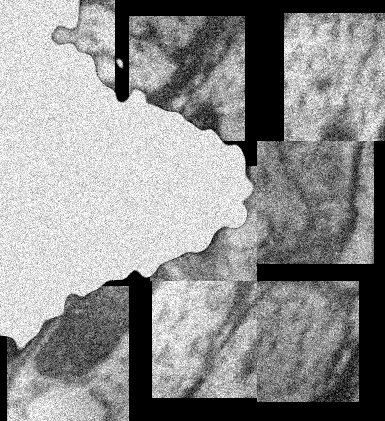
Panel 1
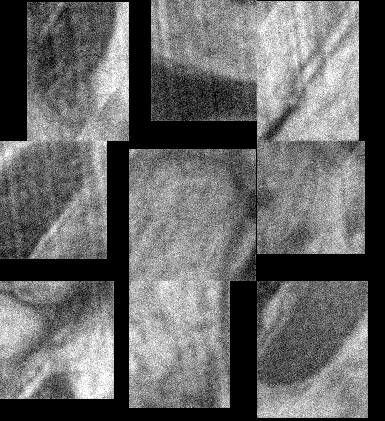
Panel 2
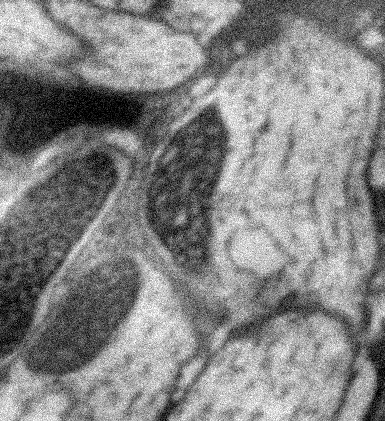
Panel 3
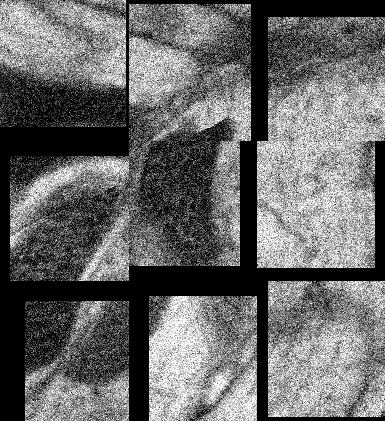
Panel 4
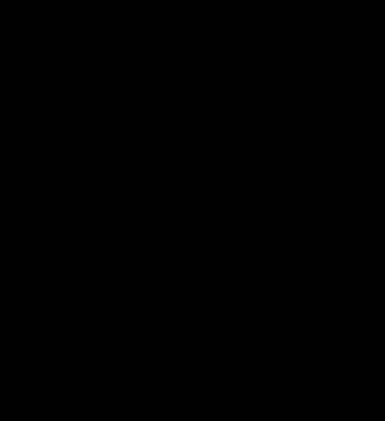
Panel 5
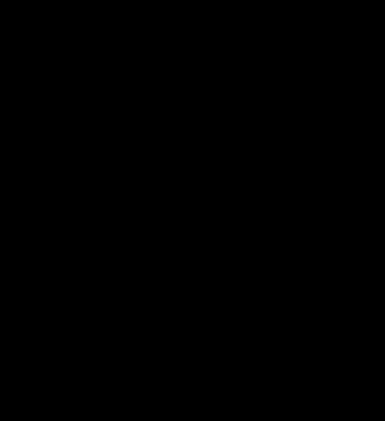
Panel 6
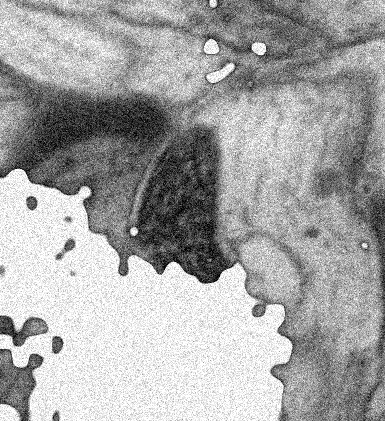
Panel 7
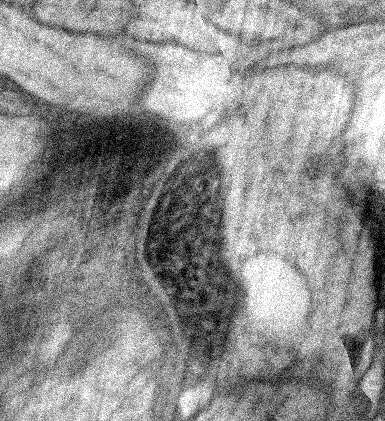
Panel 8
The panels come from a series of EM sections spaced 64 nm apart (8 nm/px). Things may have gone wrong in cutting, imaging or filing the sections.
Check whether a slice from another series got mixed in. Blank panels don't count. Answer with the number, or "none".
none

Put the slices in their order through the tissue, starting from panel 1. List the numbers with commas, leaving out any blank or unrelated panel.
1, 2, 3, 4, 7, 8

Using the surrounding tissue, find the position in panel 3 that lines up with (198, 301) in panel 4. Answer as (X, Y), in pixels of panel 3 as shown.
(164, 295)

